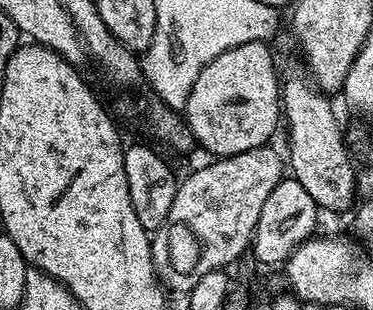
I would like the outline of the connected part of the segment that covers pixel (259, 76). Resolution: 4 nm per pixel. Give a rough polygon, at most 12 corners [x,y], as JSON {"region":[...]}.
{"region":[[271,46],[224,51],[184,102],[215,158],[267,144],[280,125]]}

